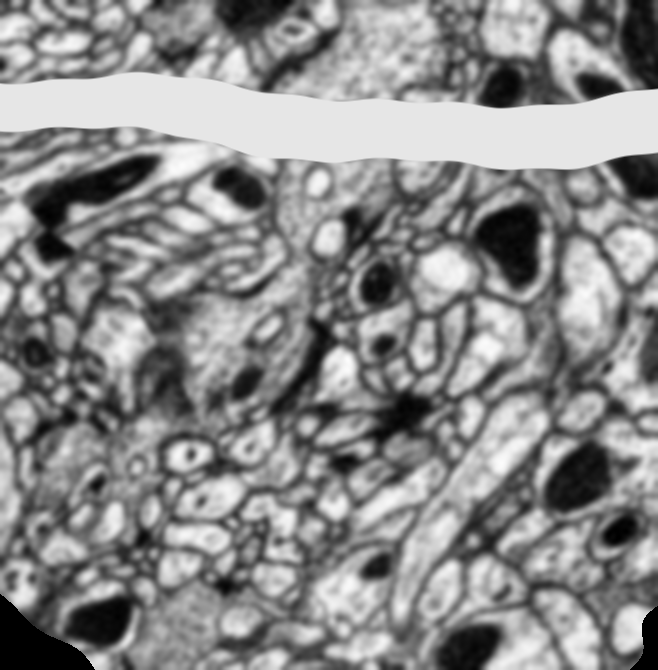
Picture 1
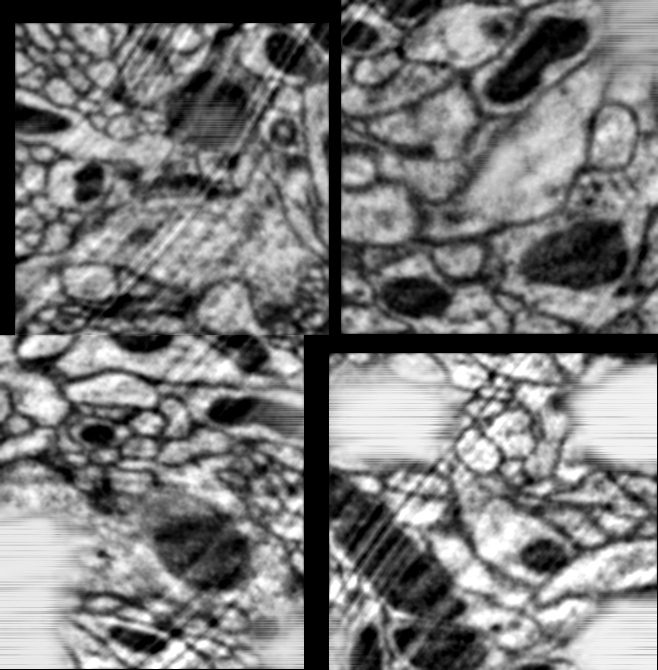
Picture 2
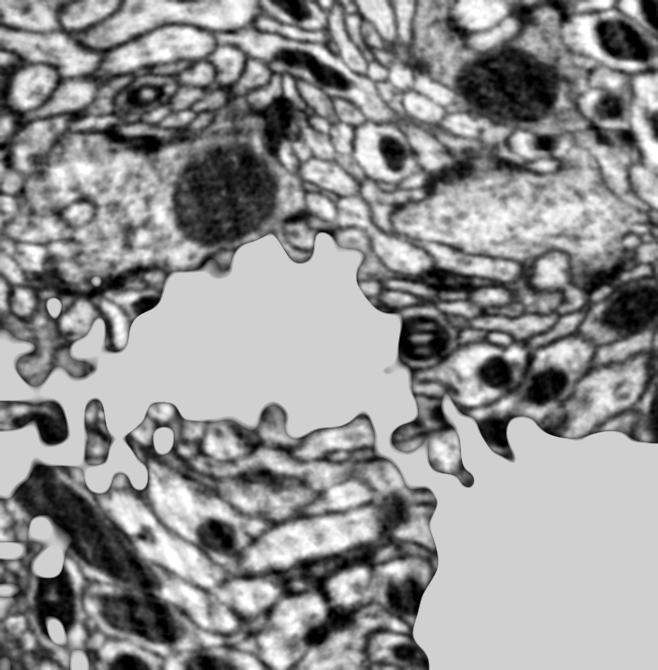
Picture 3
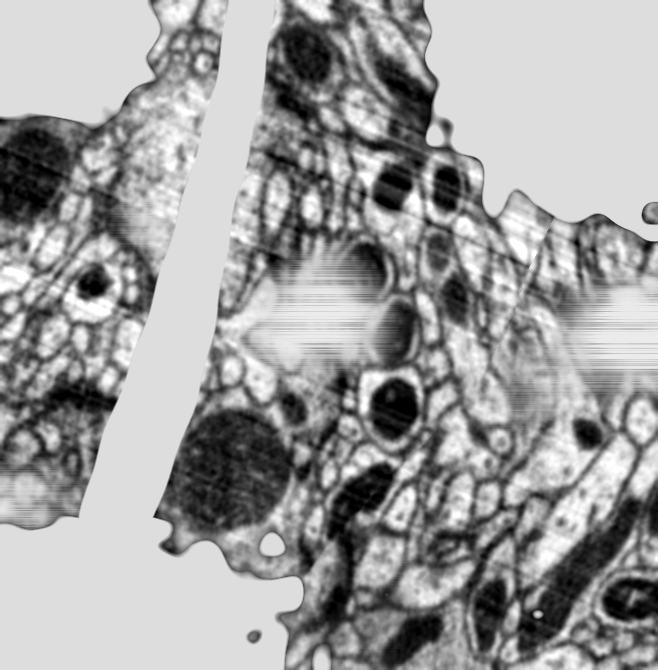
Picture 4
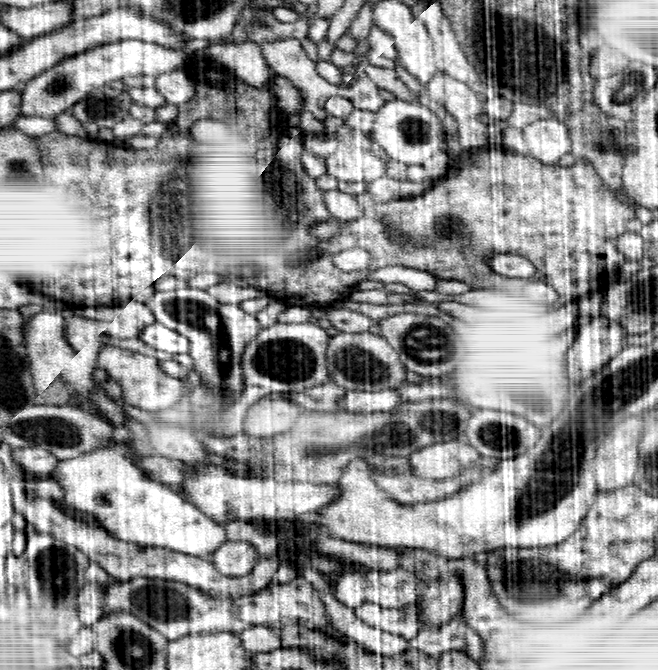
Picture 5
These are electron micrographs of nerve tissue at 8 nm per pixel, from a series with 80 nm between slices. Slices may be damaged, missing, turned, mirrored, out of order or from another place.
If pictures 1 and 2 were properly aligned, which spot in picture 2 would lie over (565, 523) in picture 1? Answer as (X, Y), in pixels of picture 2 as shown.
(380, 314)

